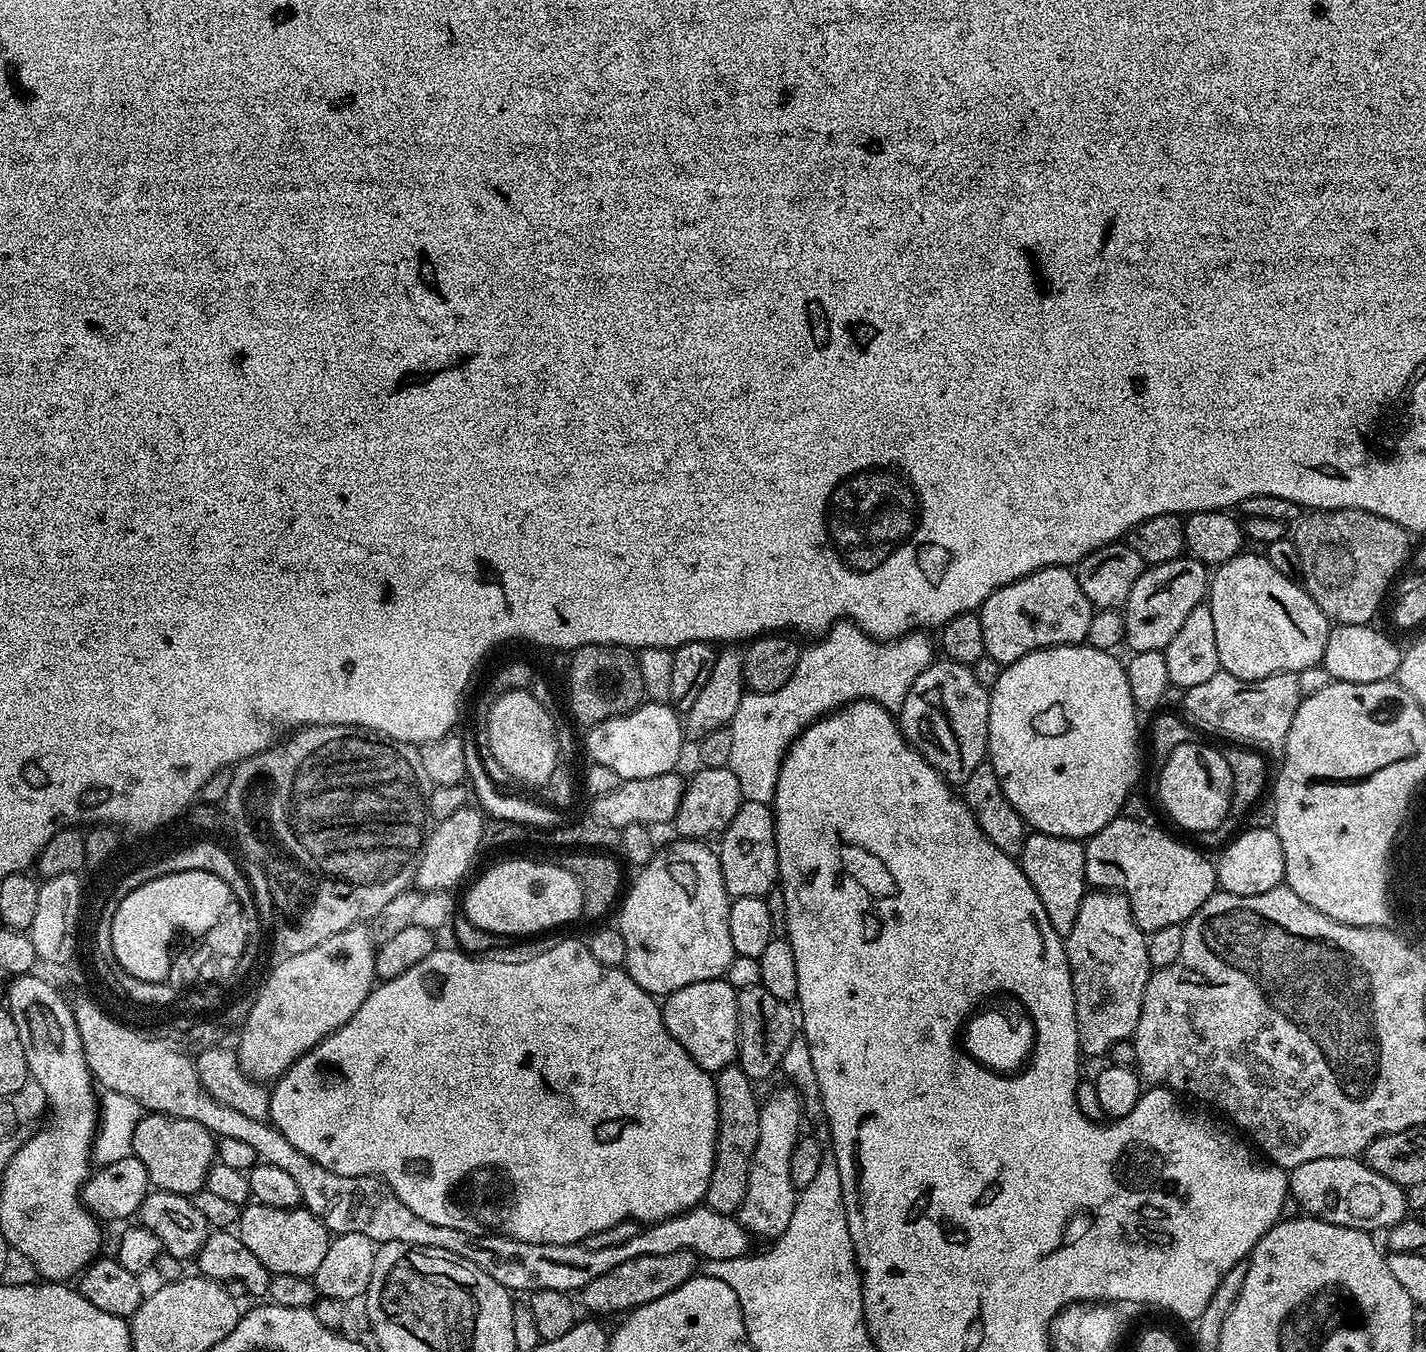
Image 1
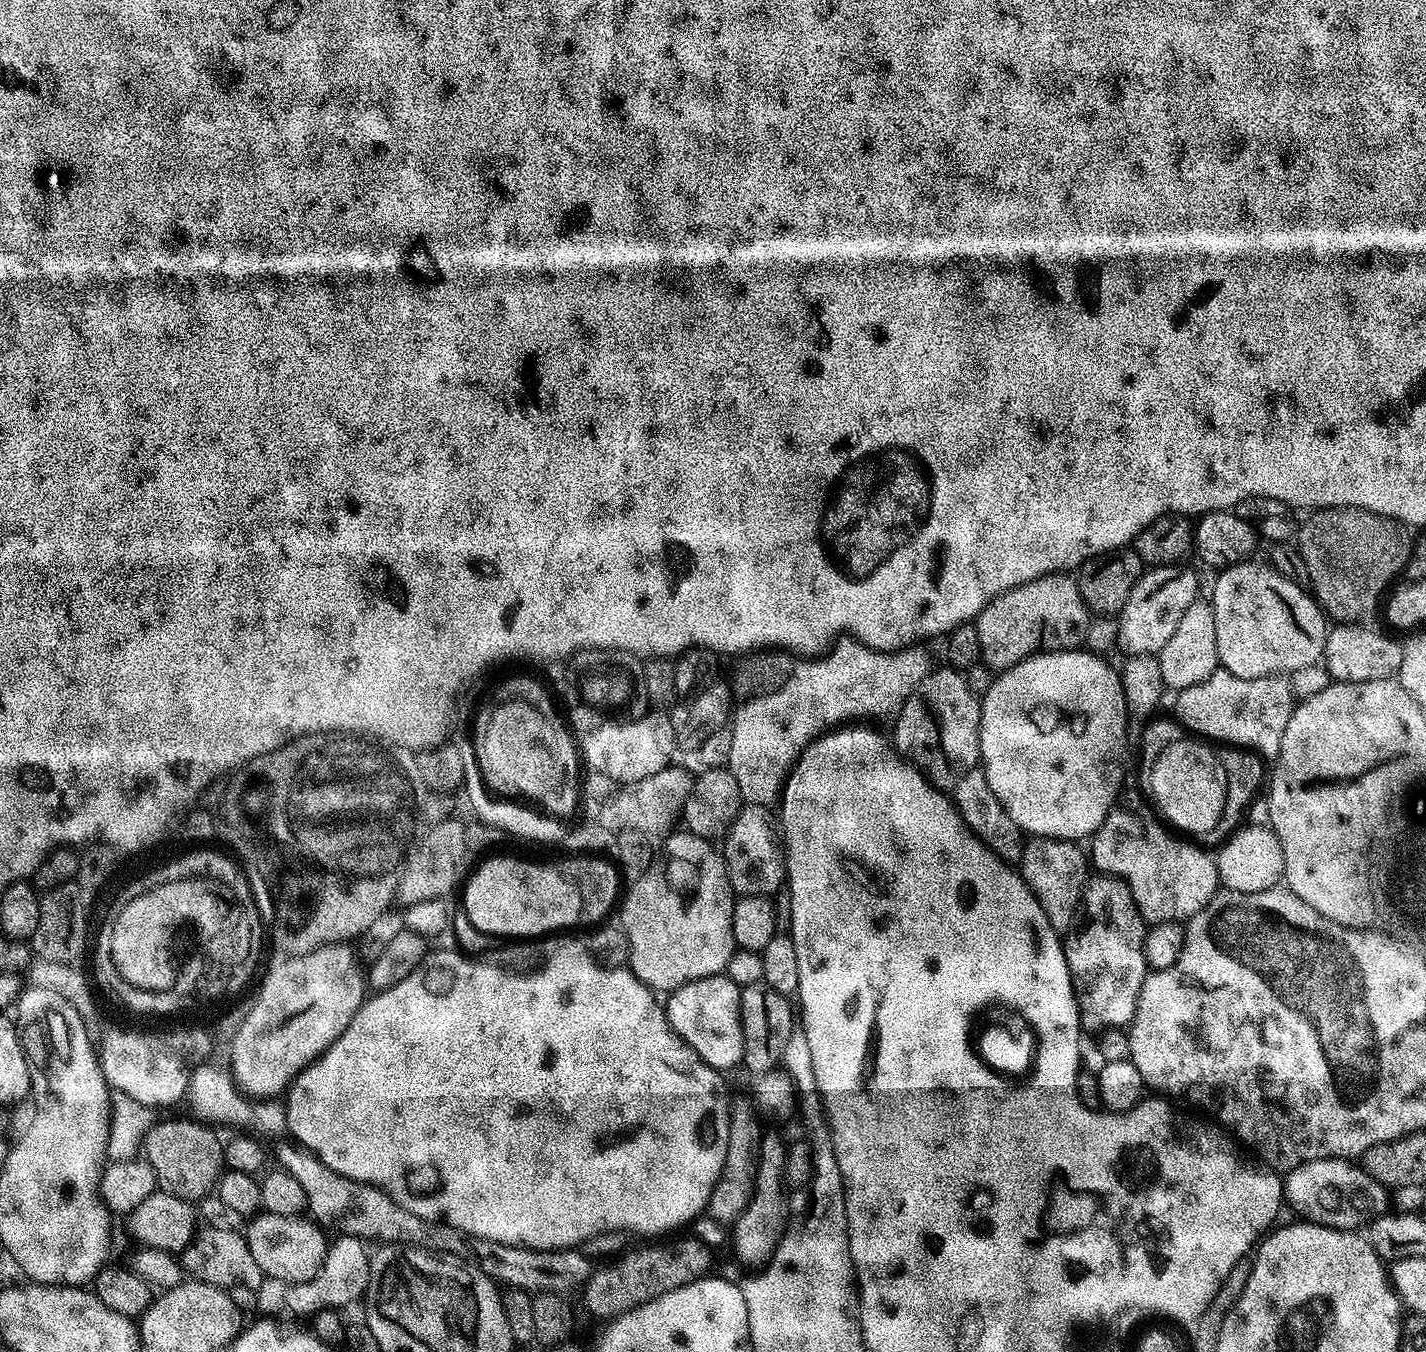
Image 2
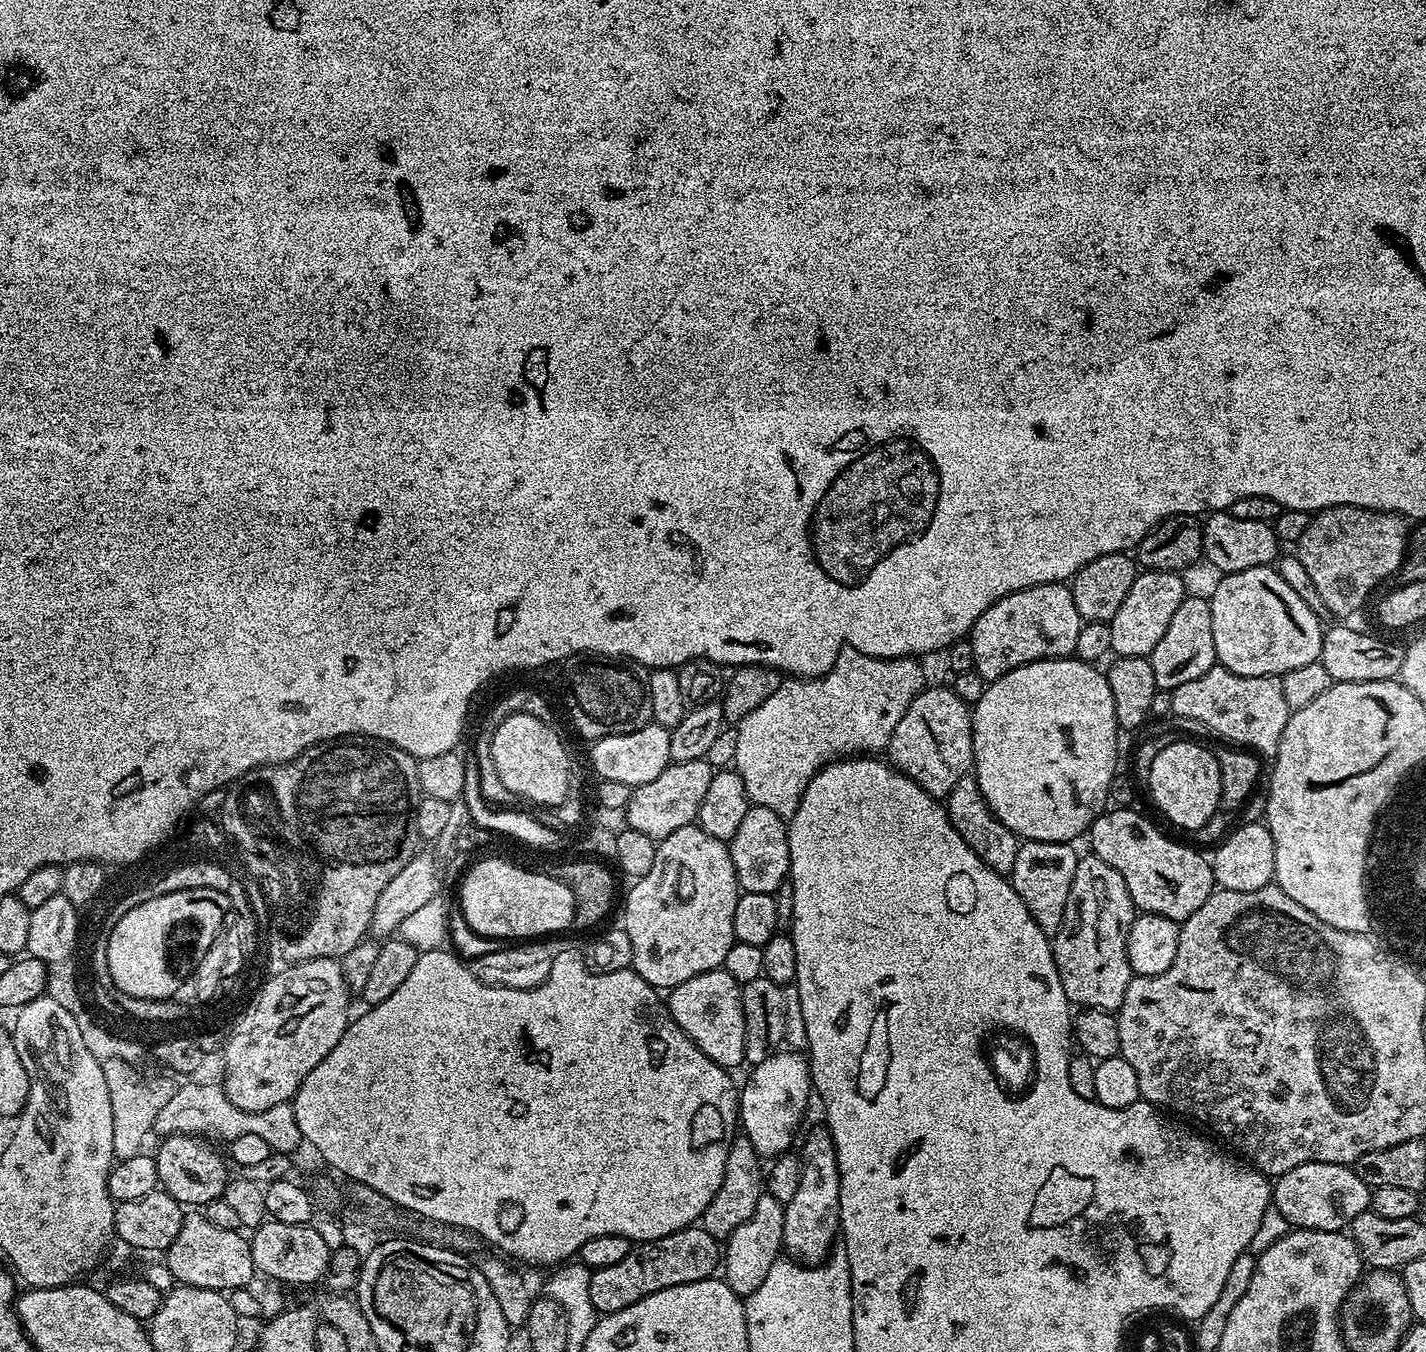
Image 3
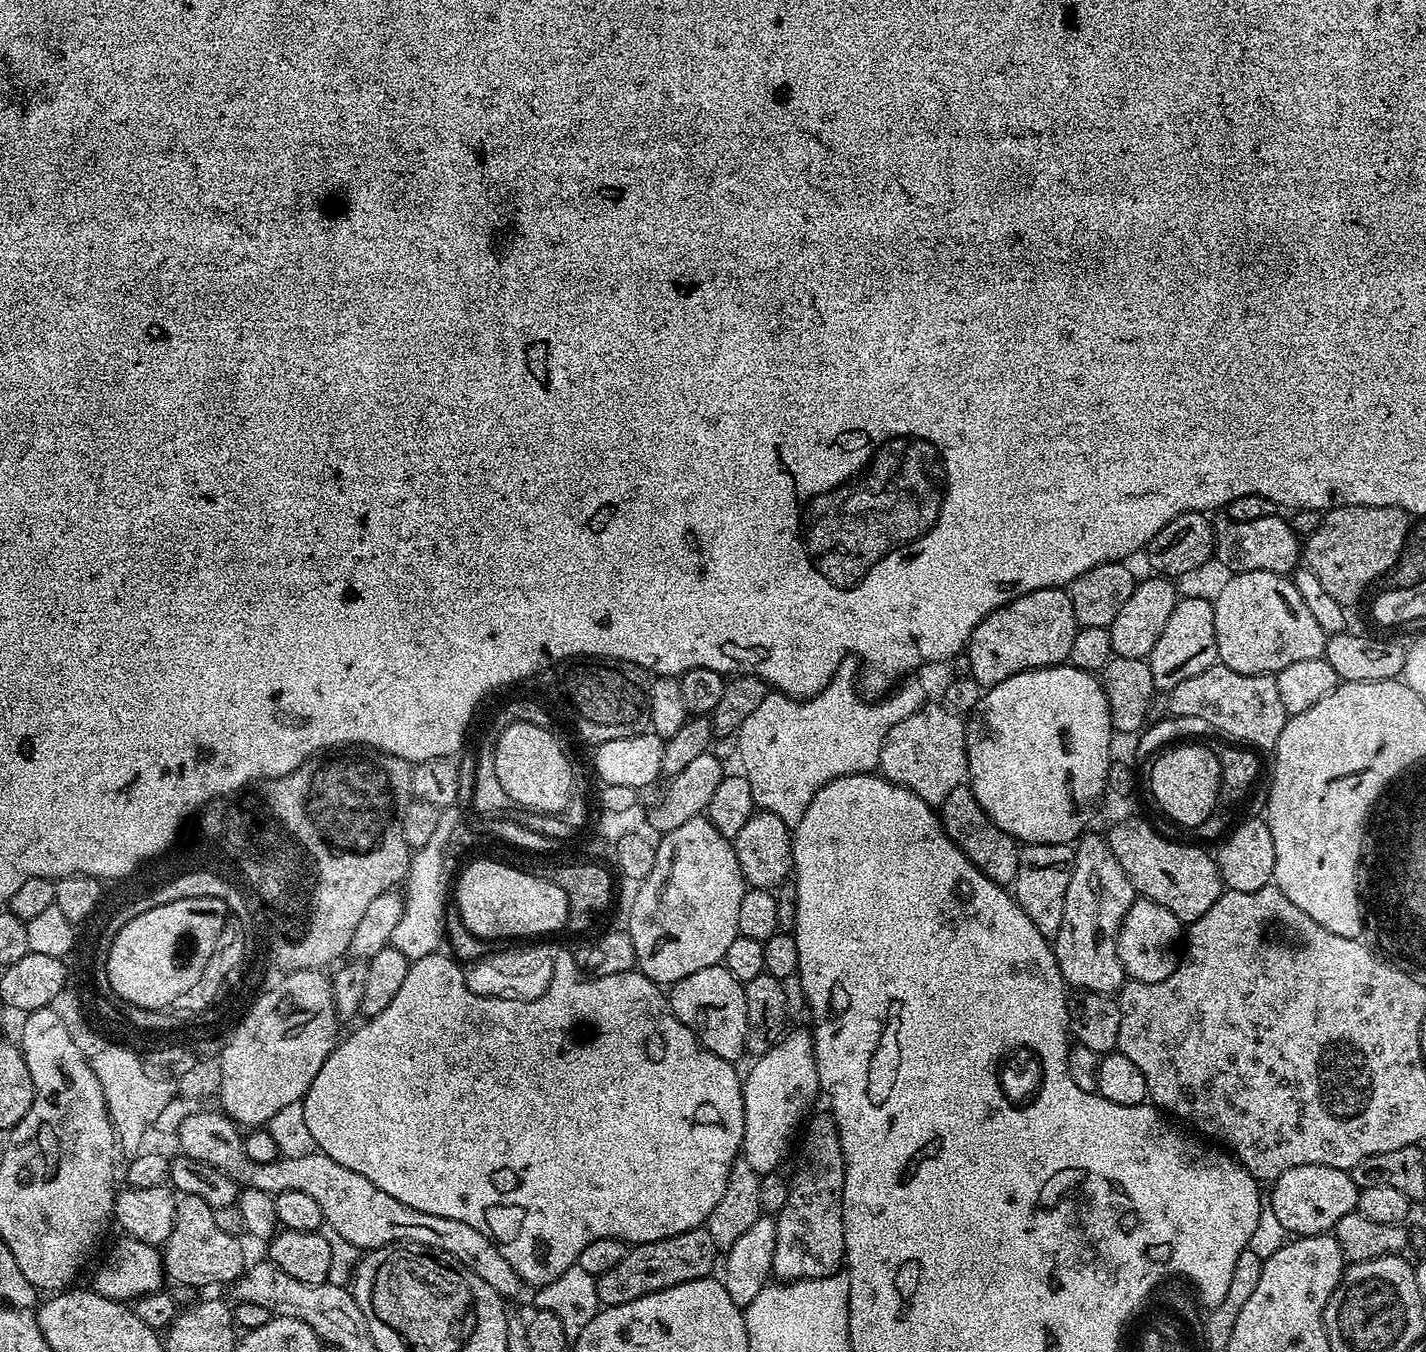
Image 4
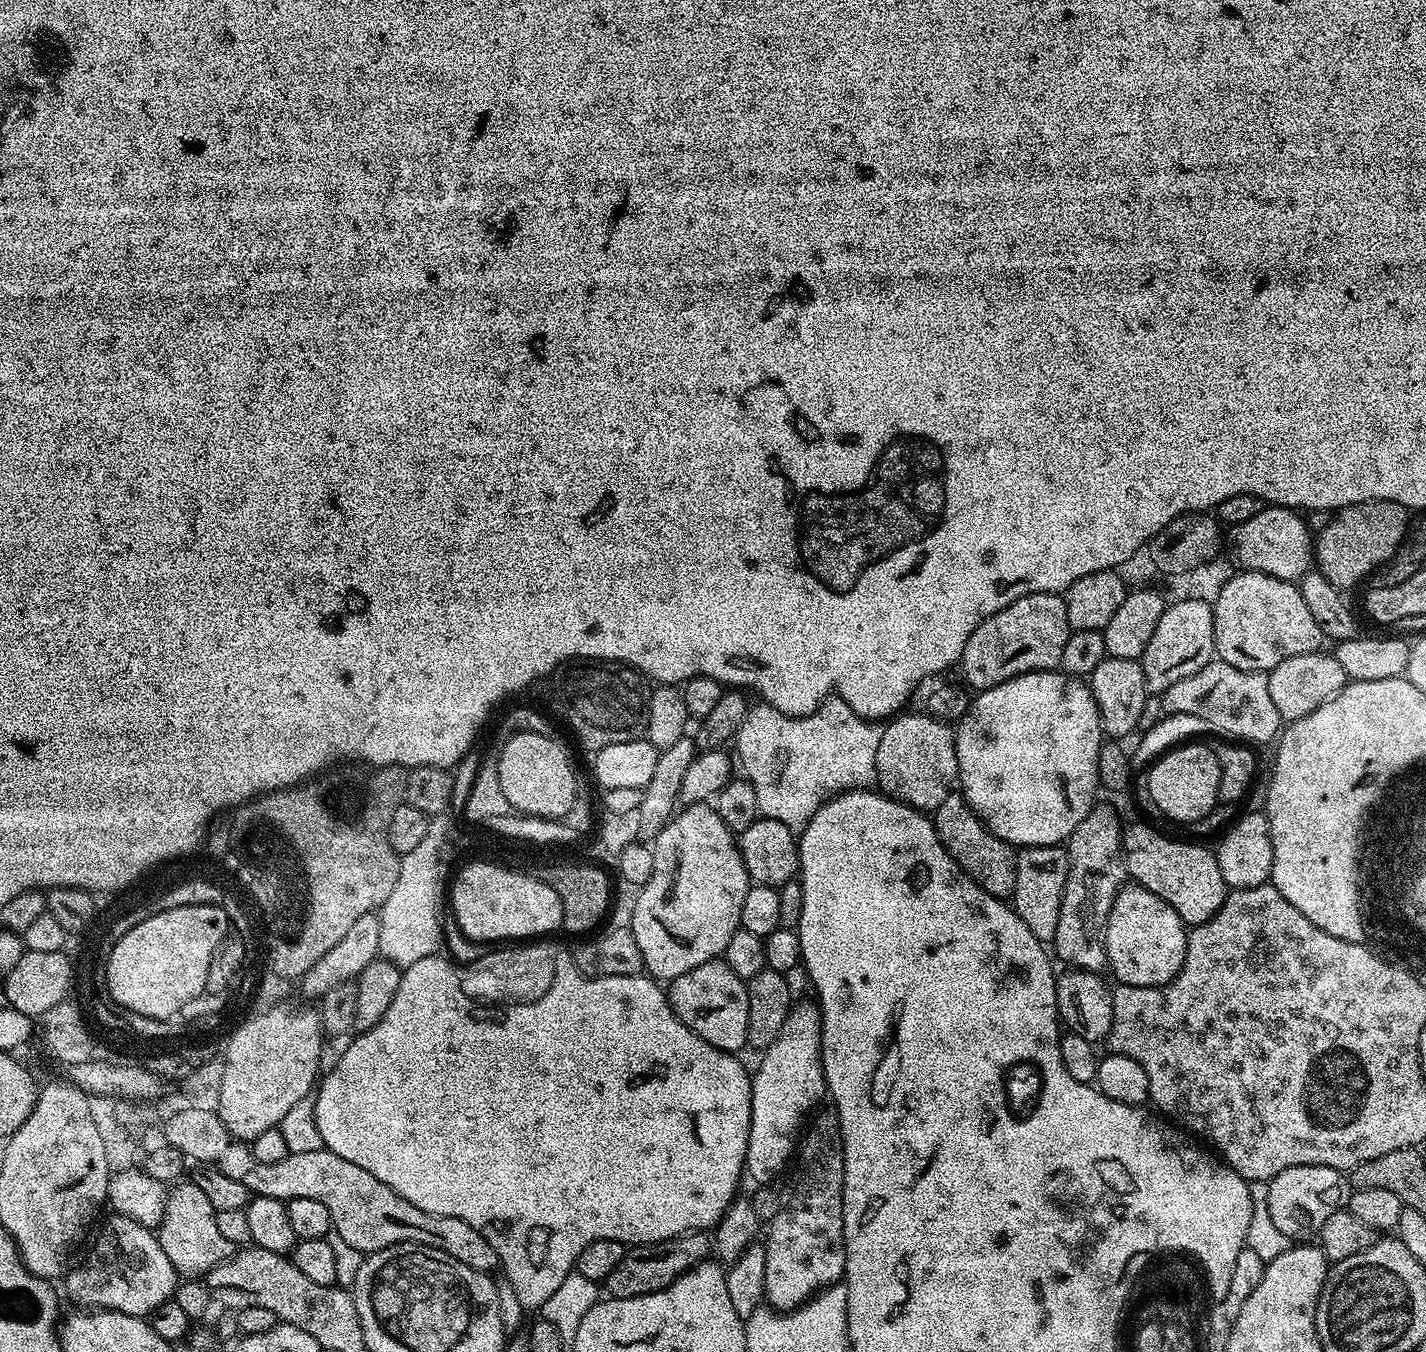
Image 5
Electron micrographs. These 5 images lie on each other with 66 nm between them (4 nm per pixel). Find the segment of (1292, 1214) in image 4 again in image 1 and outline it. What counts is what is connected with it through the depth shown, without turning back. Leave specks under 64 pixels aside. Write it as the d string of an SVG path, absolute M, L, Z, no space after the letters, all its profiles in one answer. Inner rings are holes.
M1354 1156L1318 1158L1314 1162L1302 1162L1302 1166L1291 1169L1290 1196L1293 1201L1297 1200L1304 1207L1303 1211L1307 1215L1347 1228L1387 1230L1393 1228L1399 1220L1405 1219L1406 1213L1409 1211L1405 1189L1401 1188L1399 1184L1382 1178L1382 1174L1370 1170L1363 1159Z

